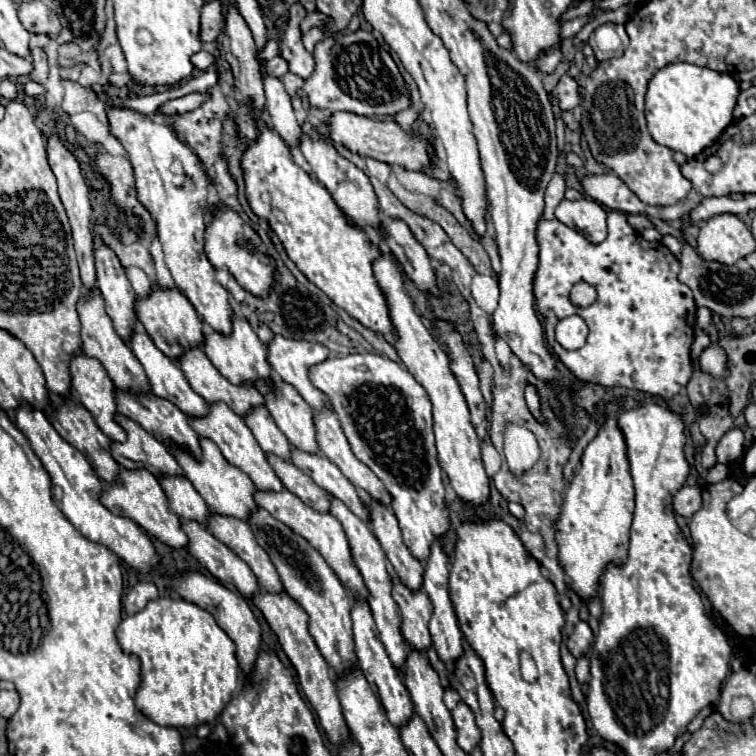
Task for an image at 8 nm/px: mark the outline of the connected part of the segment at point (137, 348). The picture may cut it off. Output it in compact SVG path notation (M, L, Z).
M133 331L129 345L131 345L131 351L135 353L135 357L139 359L139 363L143 365L143 369L147 373L147 379L149 379L151 389L153 389L155 395L161 395L163 399L169 399L185 415L201 415L201 411L207 411L207 401L189 387L189 383L187 383L185 375L181 375L181 369L177 367L177 363L173 363L161 349L157 349L157 345L153 343L153 339L147 333Z

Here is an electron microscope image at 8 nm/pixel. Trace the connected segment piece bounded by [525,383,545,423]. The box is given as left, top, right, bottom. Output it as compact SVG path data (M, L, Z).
M527 383L527 387L525 387L525 401L527 401L527 407L533 413L533 417L539 423L545 423L545 415L543 415L543 409L541 409L541 397L537 393L537 387L531 385L531 383Z

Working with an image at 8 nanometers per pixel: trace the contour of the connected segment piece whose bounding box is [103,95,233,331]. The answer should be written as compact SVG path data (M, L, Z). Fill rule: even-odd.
M105 95L103 103L107 109L109 129L121 141L127 151L127 157L135 171L135 187L139 203L151 213L159 239L163 243L165 263L175 279L175 285L181 287L183 295L191 301L199 317L207 323L207 327L215 331L231 331L229 315L229 293L223 289L213 273L213 265L205 257L203 251L203 231L205 231L205 207L207 207L207 187L209 177L205 173L203 163L197 155L185 147L171 127L149 121L143 113L115 107L109 103L111 97Z

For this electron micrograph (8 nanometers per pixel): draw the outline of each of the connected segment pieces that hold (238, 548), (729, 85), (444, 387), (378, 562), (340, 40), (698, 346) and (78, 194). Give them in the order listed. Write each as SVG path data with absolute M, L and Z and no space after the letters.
M211 513L207 519L207 531L213 533L221 543L225 543L239 559L243 559L251 571L255 573L259 587L281 593L283 585L279 581L279 575L269 561L269 555L257 545L253 533L249 531L249 525L235 517L225 517L219 513Z
M671 63L659 69L647 87L645 119L649 133L659 145L695 157L705 147L711 147L731 123L737 95L739 81L727 73L691 63Z
M389 251L381 253L373 261L373 273L379 283L379 289L385 295L387 307L389 307L389 317L391 317L393 333L395 333L393 347L397 349L397 355L405 363L407 371L415 377L415 381L419 385L423 385L423 389L427 391L427 395L431 399L433 429L435 429L435 439L437 439L439 463L441 463L443 471L447 473L449 485L469 505L481 505L489 497L489 477L483 469L479 439L477 439L477 433L471 425L469 407L467 407L461 387L451 371L451 359L445 353L445 349L439 345L439 341L433 337L433 333L423 325L421 317L417 315L413 297L405 291L403 275L401 275L401 271Z
M329 497L329 503L331 503L329 513L331 513L335 519L339 519L339 523L343 525L343 531L345 531L345 535L347 535L347 539L349 539L351 559L353 559L355 567L359 569L359 573L361 573L361 577L363 577L363 581L365 581L365 587L367 587L367 593L369 593L367 601L369 601L369 607L371 607L371 611L373 611L373 619L375 619L375 623L377 623L377 629L379 629L381 641L383 641L383 645L385 645L385 649L387 649L387 655L389 655L389 659L393 661L395 667L401 667L401 665L405 663L405 655L407 655L409 647L407 647L407 643L405 643L405 639L403 639L403 635L401 635L401 617L399 617L397 605L395 605L395 601L393 601L393 597L391 597L391 587L393 587L393 585L391 585L389 573L387 573L385 553L383 553L383 549L381 549L381 545L379 545L377 537L373 535L373 531L371 531L371 527L369 527L367 521L363 521L363 519L357 517L355 513L351 513L351 511L349 511L339 499L335 499L335 497Z
M359 29L357 33L341 33L329 35L325 41L317 43L315 47L315 71L309 79L305 79L303 91L309 95L309 103L319 109L335 111L349 111L363 117L395 117L399 111L411 107L411 95L405 87L405 79L395 65L393 57L377 43L373 33Z
M697 329L697 331L695 331L695 341L693 341L693 347L691 347L691 357L693 357L693 359L699 359L701 351L707 349L709 345L711 345L709 335L707 335L703 329Z
M51 133L47 137L47 157L49 157L49 165L51 165L51 169L53 169L55 177L57 177L57 183L59 183L61 201L63 201L67 217L71 221L75 253L77 253L83 285L93 287L93 283L95 283L95 265L93 265L93 225L91 225L93 215L91 215L91 203L89 203L89 187L85 185L85 179L81 175L77 159L71 155L71 151L65 147L65 143L59 139L57 133Z

